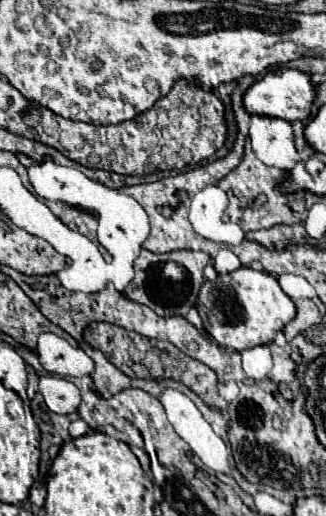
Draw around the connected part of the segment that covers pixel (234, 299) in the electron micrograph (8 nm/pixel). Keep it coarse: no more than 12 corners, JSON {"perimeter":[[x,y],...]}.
{"perimeter":[[250,266],[204,282],[198,304],[216,344],[270,344],[296,306]]}

